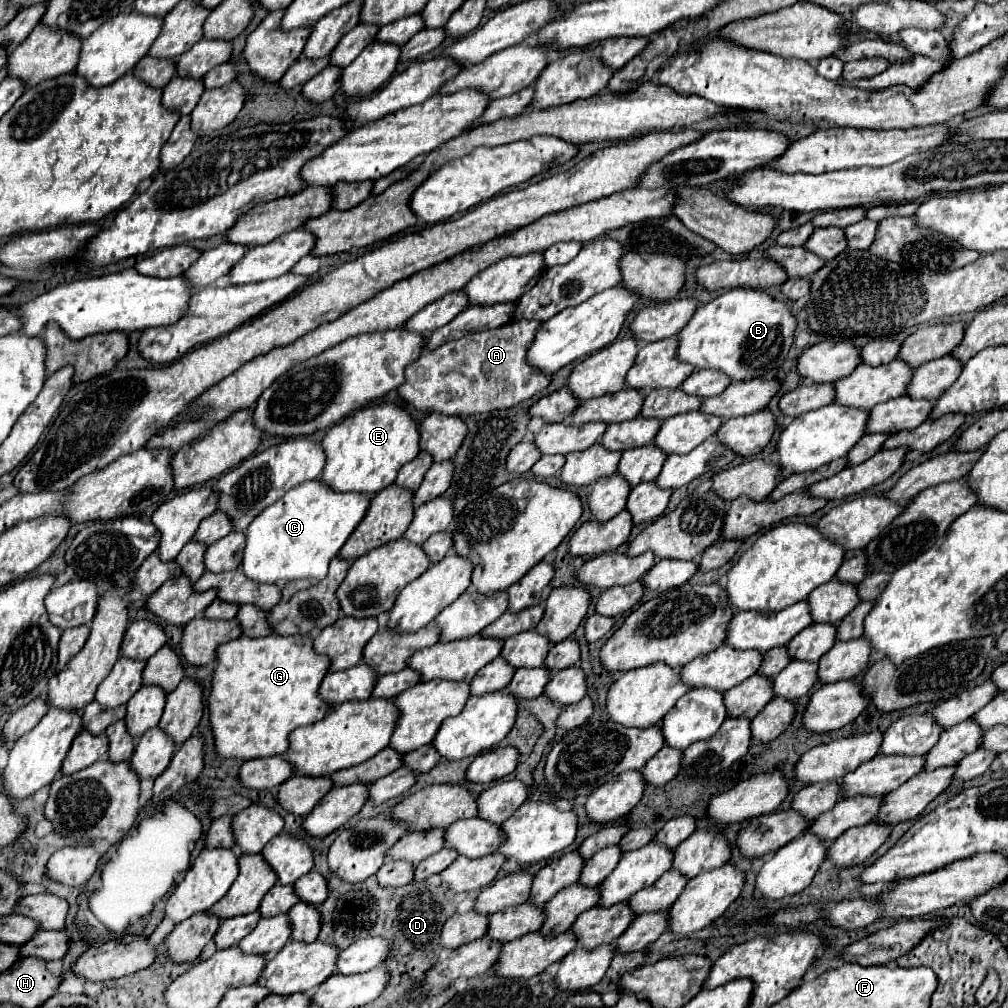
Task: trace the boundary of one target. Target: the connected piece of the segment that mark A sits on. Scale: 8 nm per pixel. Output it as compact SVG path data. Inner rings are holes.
M518 321L444 343L438 349L420 355L416 363L406 367L406 381L398 387L398 397L418 411L442 415L486 413L494 409L508 409L530 399L550 383L550 377L532 371L526 363L526 347L538 327L538 321Z

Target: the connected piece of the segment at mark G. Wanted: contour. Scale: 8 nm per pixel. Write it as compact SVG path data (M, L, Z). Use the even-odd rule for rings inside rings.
M270 633L260 639L238 637L216 649L216 667L208 695L214 749L222 759L258 759L282 755L288 735L296 727L324 719L328 707L318 697L328 659L312 651L308 635L282 637Z

